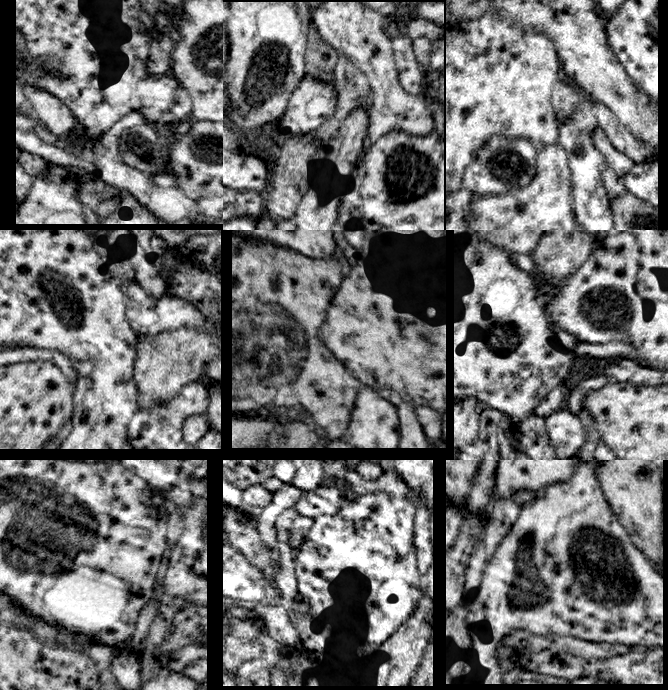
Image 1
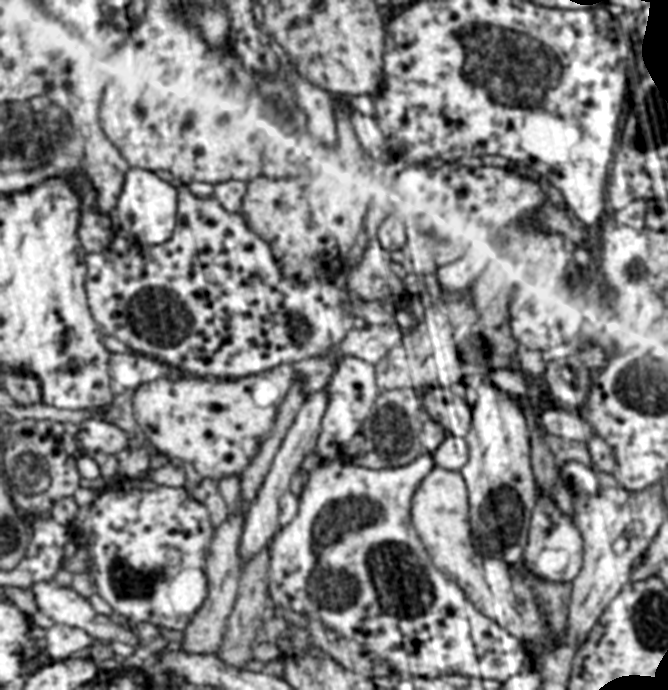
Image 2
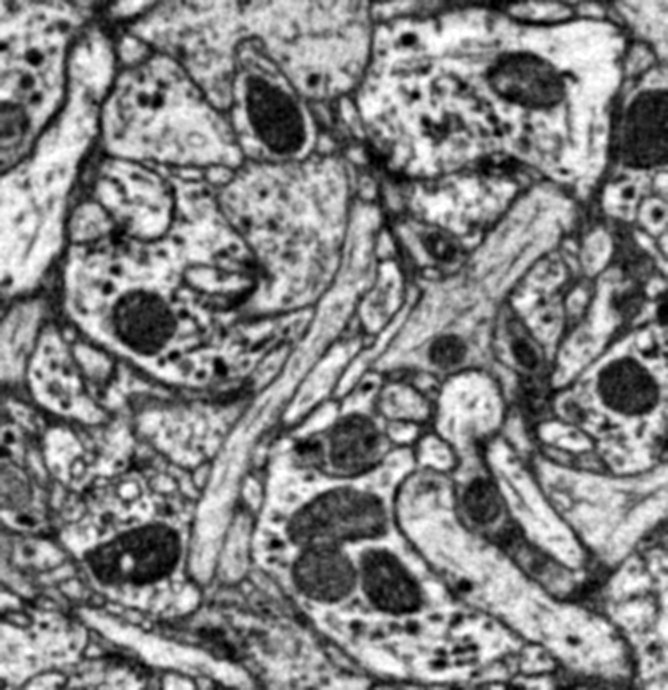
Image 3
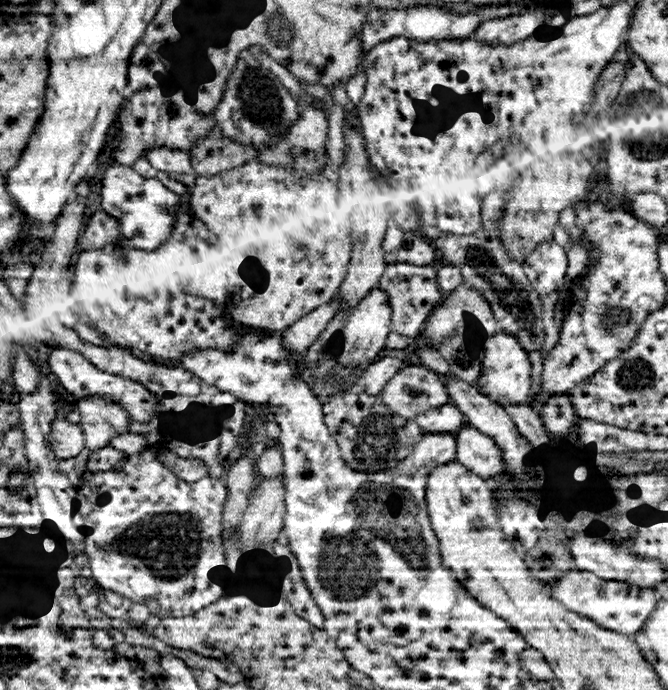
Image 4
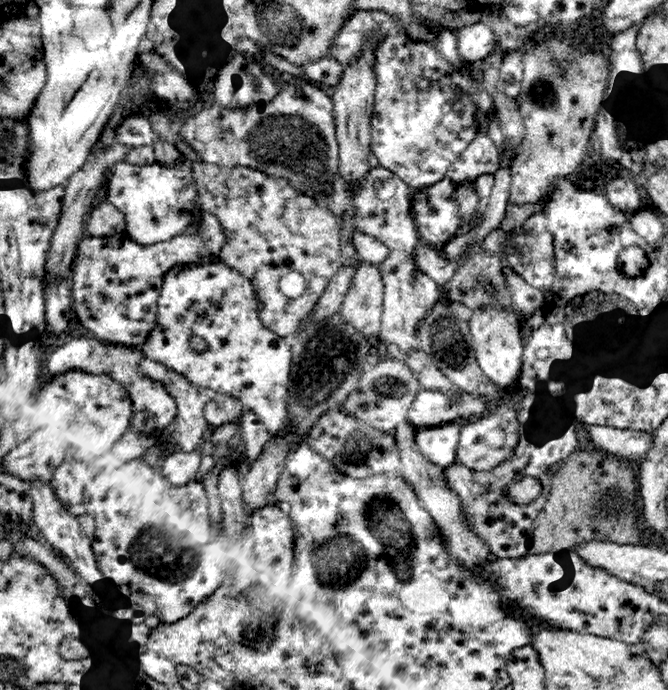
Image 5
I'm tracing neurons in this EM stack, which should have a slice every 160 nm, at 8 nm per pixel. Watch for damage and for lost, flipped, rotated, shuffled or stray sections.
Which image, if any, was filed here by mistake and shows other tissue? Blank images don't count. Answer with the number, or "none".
none

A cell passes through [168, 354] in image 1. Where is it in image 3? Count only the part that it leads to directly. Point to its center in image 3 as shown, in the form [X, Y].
[448, 330]

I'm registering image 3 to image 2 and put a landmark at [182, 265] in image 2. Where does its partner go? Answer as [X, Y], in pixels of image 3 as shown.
[176, 259]

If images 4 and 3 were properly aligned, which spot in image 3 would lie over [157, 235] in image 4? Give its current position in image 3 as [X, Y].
[165, 228]

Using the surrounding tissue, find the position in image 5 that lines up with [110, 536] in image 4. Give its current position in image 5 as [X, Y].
[109, 543]

